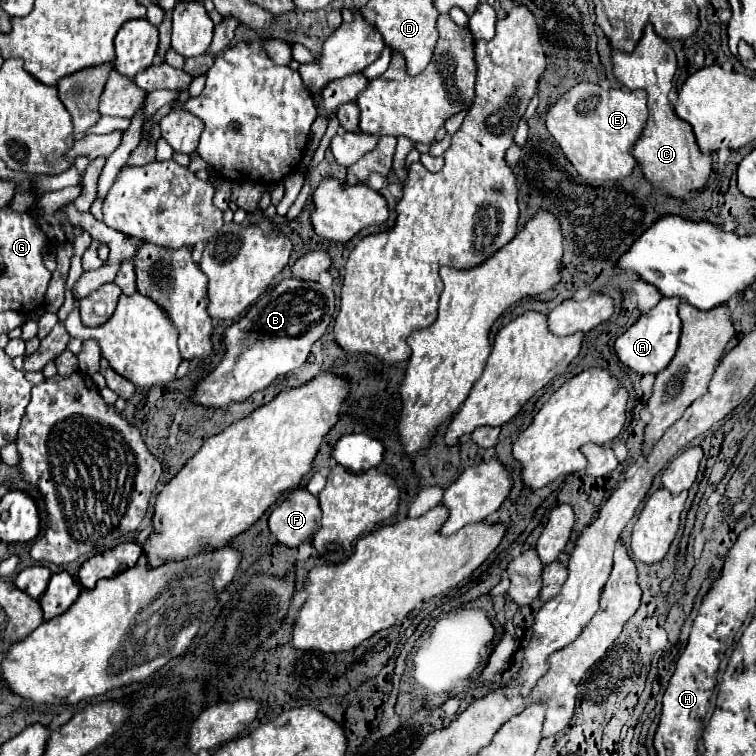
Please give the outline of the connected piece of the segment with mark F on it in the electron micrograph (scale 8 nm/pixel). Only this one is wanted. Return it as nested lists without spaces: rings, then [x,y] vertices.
[[[296,489],[270,513],[268,527],[280,545],[298,547],[318,531],[320,517],[318,497],[306,489]]]

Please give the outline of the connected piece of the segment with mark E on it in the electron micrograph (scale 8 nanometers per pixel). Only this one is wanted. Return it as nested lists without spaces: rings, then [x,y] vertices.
[[[580,83],[564,93],[548,111],[546,127],[582,177],[616,181],[628,177],[638,167],[632,147],[640,139],[646,119],[648,109],[644,91],[602,89],[596,83]]]

